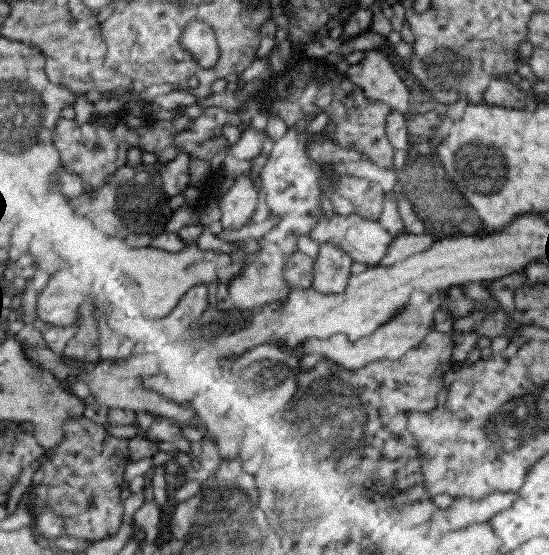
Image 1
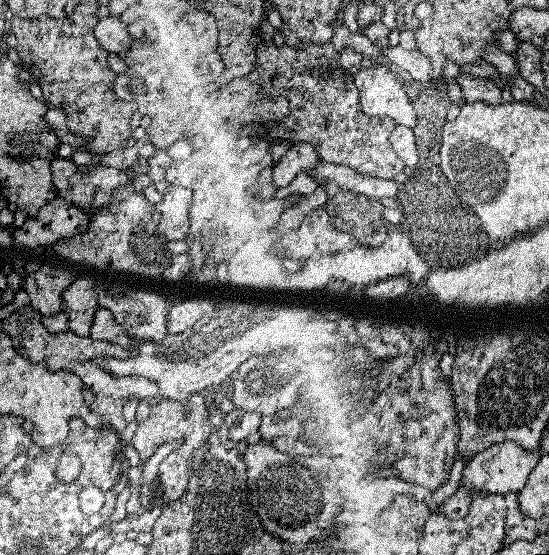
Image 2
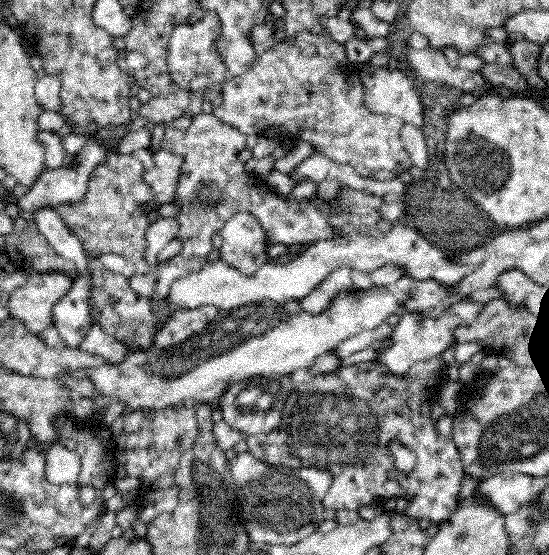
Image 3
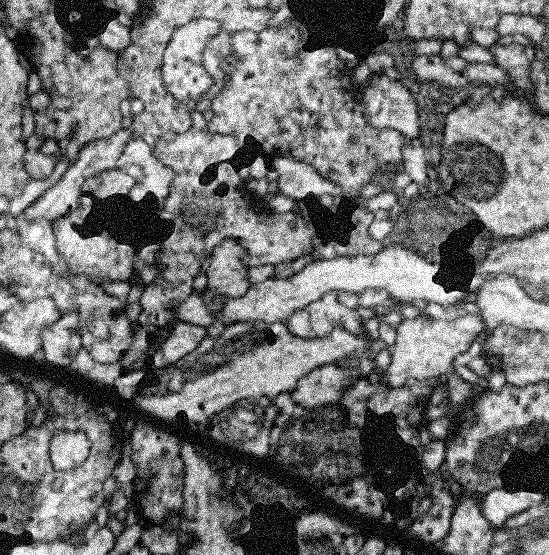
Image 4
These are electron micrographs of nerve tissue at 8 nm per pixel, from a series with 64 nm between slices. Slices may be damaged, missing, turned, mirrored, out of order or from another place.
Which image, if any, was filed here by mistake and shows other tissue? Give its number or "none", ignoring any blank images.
none

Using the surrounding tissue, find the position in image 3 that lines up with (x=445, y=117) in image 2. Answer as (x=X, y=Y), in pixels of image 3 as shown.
(x=451, y=115)

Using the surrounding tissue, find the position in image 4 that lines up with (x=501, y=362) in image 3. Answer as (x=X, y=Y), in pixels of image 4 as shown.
(x=495, y=377)

